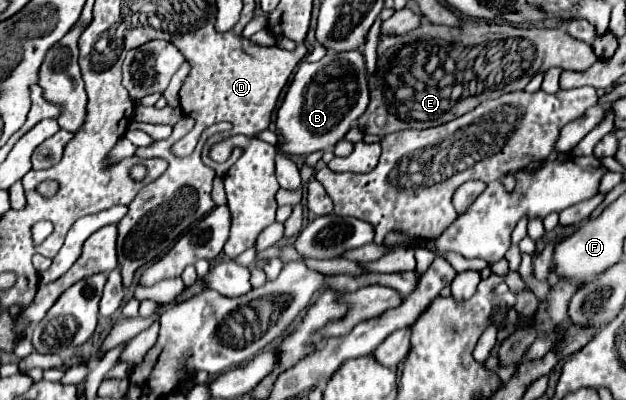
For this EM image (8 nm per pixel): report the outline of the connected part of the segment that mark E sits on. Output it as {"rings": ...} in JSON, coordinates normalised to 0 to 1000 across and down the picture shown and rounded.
{"rings":[[[676,55],[666,75],[644,90],[609,90],[602,120],[602,180],[589,190],[593,255],[583,285],[570,300],[583,335],[625,335],[647,320],[688,320],[711,310],[781,245],[797,245],[810,230],[835,225],[845,200],[864,180],[874,135],[871,70],[826,70],[816,60],[740,60],[733,70],[695,65]]]}

